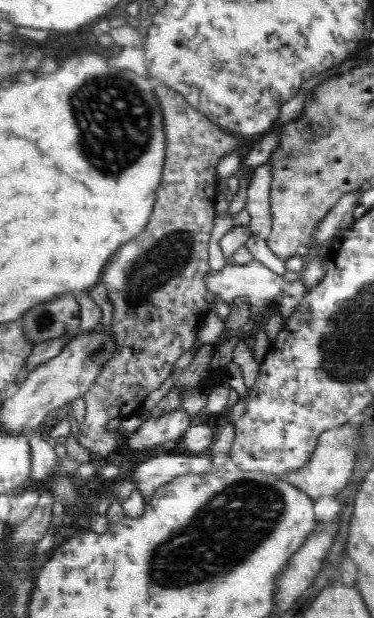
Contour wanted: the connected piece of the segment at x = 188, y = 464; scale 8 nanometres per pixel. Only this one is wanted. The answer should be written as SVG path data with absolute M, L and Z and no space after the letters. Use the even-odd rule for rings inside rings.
M208 452L194 456L168 453L163 456L151 456L149 460L139 463L127 480L133 481L135 488L150 498L159 486L177 478L178 475L191 474L191 472L203 474L215 470L211 458Z

